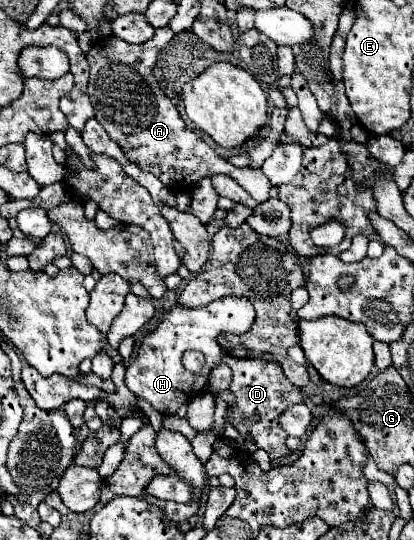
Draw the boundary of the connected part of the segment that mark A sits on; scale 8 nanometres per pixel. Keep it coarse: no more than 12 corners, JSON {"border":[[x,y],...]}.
{"border":[[174,31],[86,53],[96,121],[128,159],[189,191],[222,173],[258,203],[272,187],[186,127],[150,81]]}

